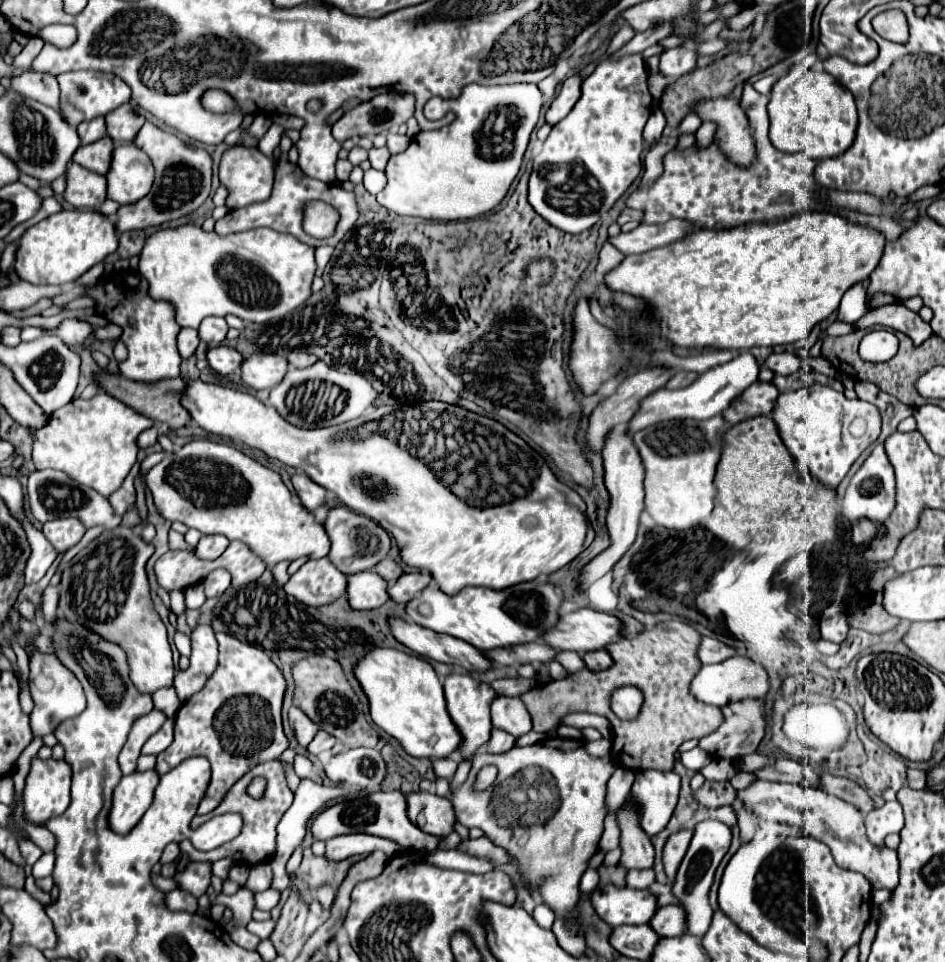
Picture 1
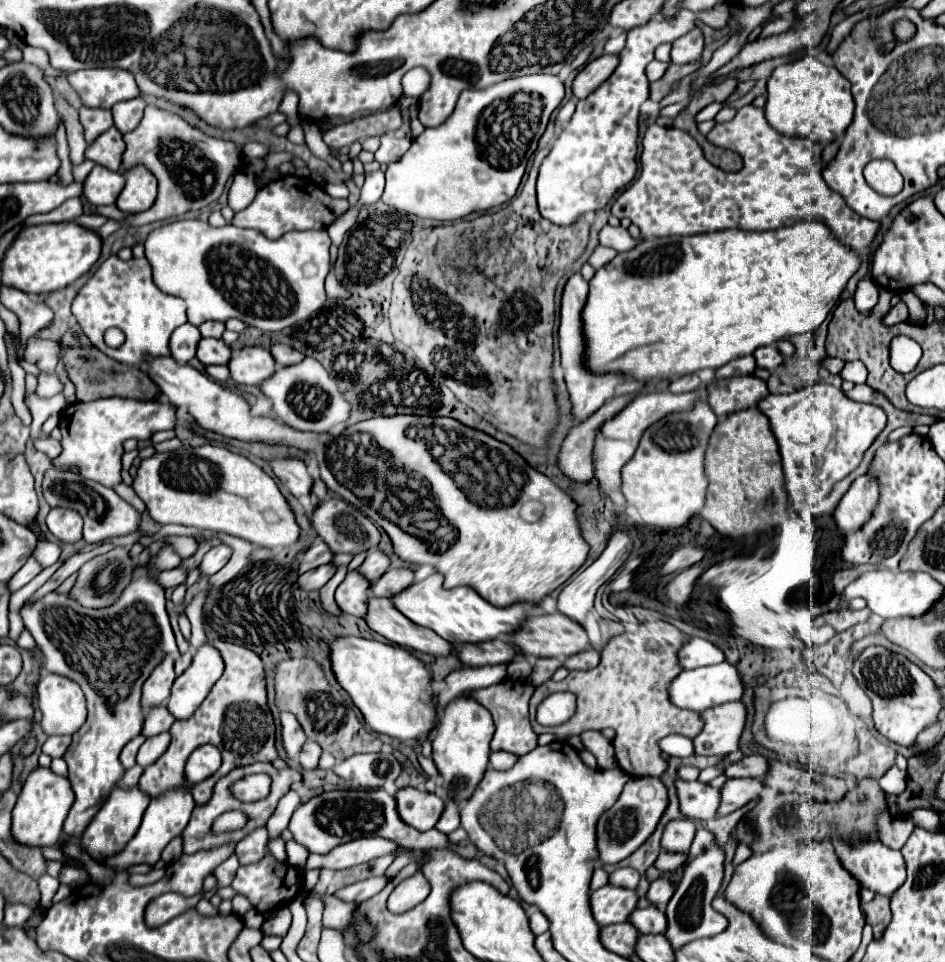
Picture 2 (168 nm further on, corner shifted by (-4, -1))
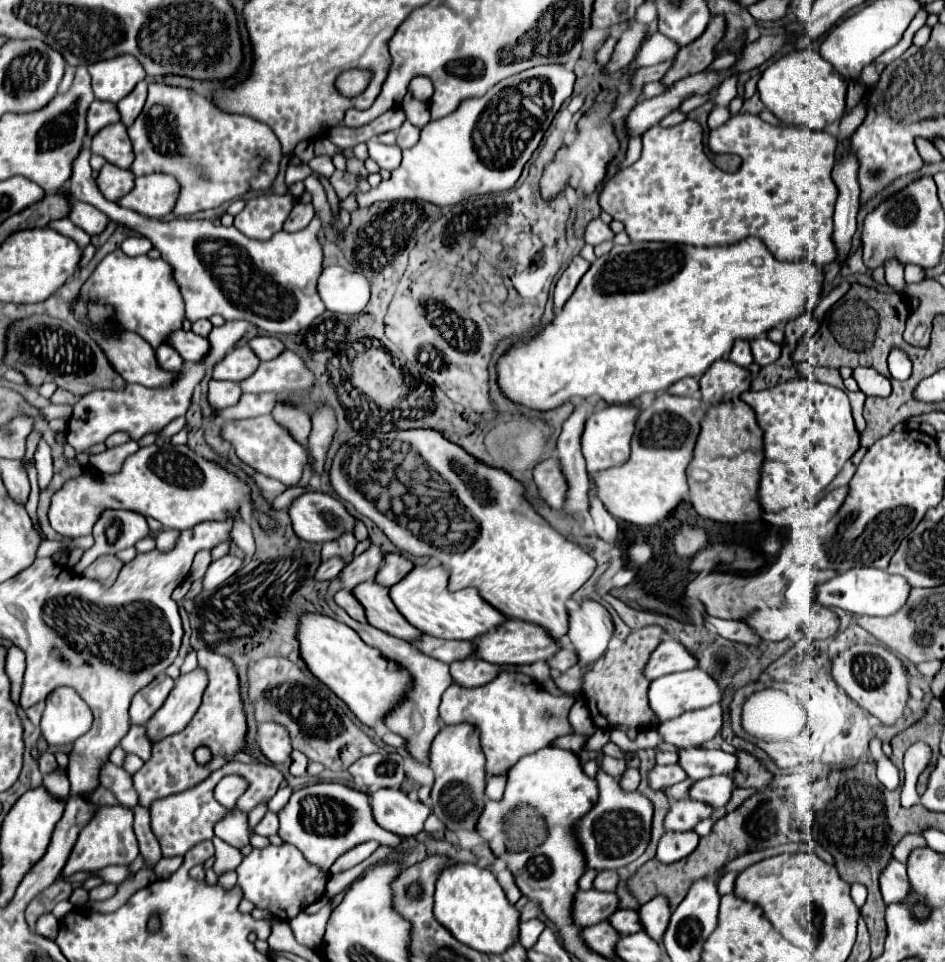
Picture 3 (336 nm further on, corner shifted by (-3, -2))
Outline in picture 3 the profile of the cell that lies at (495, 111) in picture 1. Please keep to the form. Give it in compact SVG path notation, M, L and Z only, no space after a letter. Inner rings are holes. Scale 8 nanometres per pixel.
M537 65L503 79L489 89L485 97L467 99L445 119L429 121L423 127L415 147L403 151L401 165L391 179L381 181L377 189L359 193L359 207L375 201L421 199L435 205L455 205L467 195L507 191L519 179L523 165L539 147L543 133L559 111L561 103L571 97L575 73L567 65ZM541 79L537 85L521 87L523 81Z

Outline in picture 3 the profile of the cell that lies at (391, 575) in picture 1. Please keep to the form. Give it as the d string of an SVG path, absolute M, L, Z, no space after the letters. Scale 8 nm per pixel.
M371 545L367 551L353 557L353 561L341 571L339 579L341 579L343 589L351 591L359 583L373 579L381 565L383 565L383 551L377 545Z

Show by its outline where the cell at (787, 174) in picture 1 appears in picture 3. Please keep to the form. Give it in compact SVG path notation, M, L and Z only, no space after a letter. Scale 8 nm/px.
M739 113L723 127L711 130L708 136L708 147L713 153L741 155L743 159L737 173L725 173L717 169L705 155L702 127L691 120L685 119L675 127L651 127L643 135L643 153L639 161L615 173L599 191L601 209L625 225L625 233L631 241L665 241L693 247L717 247L735 245L747 237L757 237L781 261L799 261L807 257L819 267L835 261L837 253L831 233L837 187L833 185L831 169L835 165L837 137L825 131L809 131L799 127L777 129L757 115Z

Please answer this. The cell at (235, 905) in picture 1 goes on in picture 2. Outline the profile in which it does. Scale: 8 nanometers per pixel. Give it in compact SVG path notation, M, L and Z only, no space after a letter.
M266 854L260 862L240 866L232 888L244 894L258 912L276 910L284 902L288 904L300 890L300 872L290 866L276 862L272 854Z

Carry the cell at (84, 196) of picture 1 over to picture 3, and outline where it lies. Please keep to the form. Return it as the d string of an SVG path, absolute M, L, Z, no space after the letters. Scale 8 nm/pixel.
M105 163L103 169L99 171L99 177L97 177L99 191L109 201L119 201L123 195L127 195L133 189L133 181L135 181L135 177L131 171L111 165L111 163Z

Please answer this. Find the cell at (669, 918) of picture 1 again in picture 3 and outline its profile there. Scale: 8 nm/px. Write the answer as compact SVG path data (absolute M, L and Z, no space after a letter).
M617 909L613 913L613 917L607 919L613 929L617 929L617 933L621 935L631 935L631 933L637 933L641 931L641 923L639 923L639 915L637 911L629 911L629 909Z

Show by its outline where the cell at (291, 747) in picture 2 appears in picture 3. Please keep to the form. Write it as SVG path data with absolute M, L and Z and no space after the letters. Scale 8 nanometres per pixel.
M261 723L257 727L257 747L261 755L271 761L273 765L277 763L287 763L291 755L291 743L289 743L289 733L285 727L275 723Z

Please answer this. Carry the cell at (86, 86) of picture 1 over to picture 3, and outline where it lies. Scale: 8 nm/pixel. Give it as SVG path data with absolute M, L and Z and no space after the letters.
M113 57L109 61L97 61L87 67L93 79L95 97L101 101L121 101L133 87L145 79L145 69L135 57Z

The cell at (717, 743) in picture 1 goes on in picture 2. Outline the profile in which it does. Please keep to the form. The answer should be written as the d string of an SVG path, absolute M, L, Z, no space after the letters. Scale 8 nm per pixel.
M728 702L702 712L704 730L692 740L700 756L726 756L740 750L740 738L746 728L746 706Z

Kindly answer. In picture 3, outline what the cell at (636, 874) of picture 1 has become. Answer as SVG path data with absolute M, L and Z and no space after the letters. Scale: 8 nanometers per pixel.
M599 871L597 877L593 879L593 885L599 891L615 891L617 881L619 881L617 871Z

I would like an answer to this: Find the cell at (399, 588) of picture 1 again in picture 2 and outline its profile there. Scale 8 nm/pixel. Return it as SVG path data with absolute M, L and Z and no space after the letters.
M390 568L390 572L386 572L378 582L372 584L372 596L392 598L398 592L406 590L410 584L414 584L410 568Z

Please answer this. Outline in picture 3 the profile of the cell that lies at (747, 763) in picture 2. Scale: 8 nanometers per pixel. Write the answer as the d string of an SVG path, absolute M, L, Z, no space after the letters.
M679 749L679 765L691 779L711 777L733 773L737 767L737 759L731 753L715 751L715 749Z

